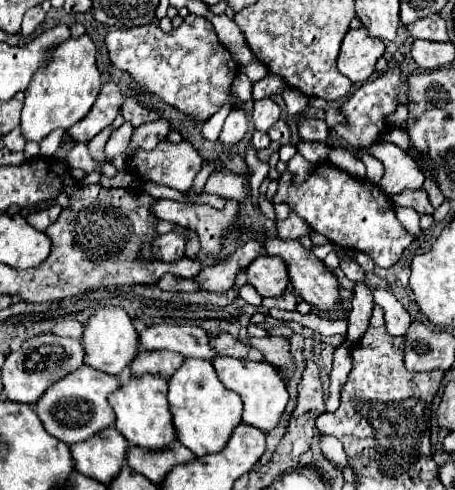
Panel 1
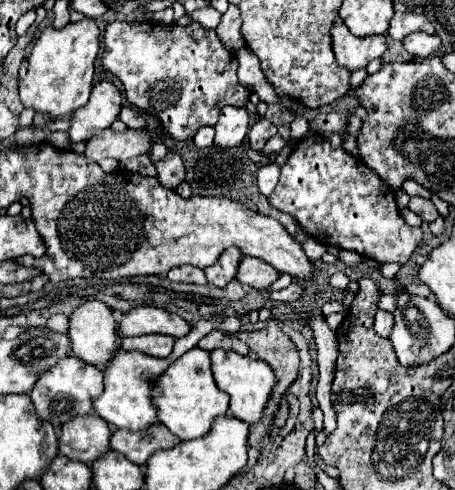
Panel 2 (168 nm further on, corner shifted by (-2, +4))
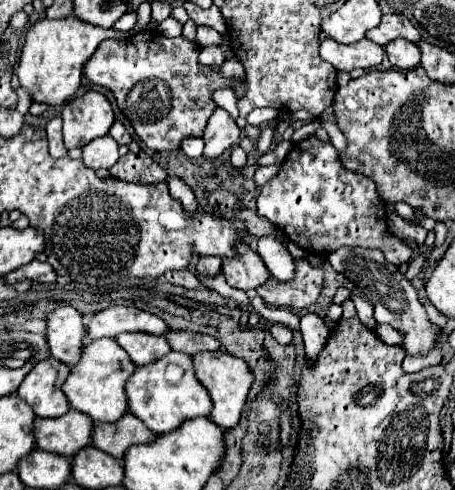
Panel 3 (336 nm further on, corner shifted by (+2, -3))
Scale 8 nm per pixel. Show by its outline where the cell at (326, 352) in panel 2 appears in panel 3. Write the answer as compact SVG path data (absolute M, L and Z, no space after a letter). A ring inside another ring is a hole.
M250 291L248 297L250 297L250 305L254 307L254 311L258 311L264 319L274 321L274 323L282 323L282 325L286 325L288 329L298 329L298 321L300 321L300 317L298 317L296 313L292 313L292 311L288 311L288 309L266 307L254 291Z

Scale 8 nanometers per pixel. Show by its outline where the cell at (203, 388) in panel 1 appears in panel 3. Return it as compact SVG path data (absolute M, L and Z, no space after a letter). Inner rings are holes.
M170 351L168 355L136 367L136 371L126 381L126 397L128 397L128 411L136 415L146 427L150 427L154 433L162 431L174 431L192 417L206 417L212 409L212 401L208 399L208 391L200 387L200 381L194 375L192 357Z

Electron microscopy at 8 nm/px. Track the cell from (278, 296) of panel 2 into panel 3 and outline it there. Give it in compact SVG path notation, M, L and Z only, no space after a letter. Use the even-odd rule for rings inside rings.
M296 259L296 271L290 281L280 283L270 277L262 287L256 287L256 293L272 307L306 309L316 303L322 291L322 281L322 267L312 267L308 259Z

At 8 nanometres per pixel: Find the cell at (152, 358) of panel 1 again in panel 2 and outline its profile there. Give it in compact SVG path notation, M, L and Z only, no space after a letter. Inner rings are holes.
M164 334L138 336L138 338L124 338L122 340L122 348L124 350L138 350L138 352L154 356L154 358L170 356L172 346L174 346L174 338L172 336L164 336Z

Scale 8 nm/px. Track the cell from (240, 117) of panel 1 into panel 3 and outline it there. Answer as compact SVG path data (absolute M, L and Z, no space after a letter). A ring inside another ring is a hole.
M216 107L208 119L202 139L204 139L204 157L218 157L238 143L240 127L228 115L228 111Z

